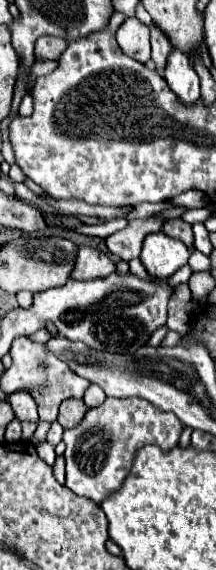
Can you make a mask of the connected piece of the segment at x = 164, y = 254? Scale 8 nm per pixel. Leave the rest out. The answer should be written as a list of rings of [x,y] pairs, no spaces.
[[[150,233],[144,239],[140,261],[148,269],[152,277],[162,277],[168,279],[172,273],[176,273],[182,265],[188,263],[190,249],[182,243],[176,241],[174,237],[160,233]]]

